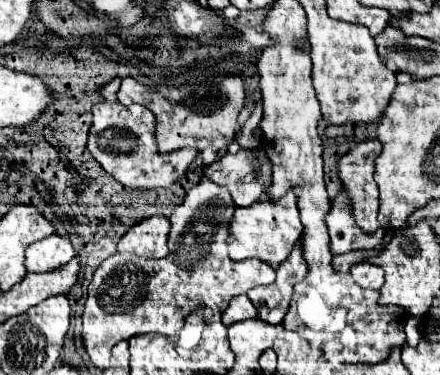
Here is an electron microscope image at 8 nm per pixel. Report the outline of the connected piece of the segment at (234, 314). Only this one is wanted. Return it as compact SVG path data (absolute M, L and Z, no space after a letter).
M246 295L234 297L232 305L228 305L228 309L222 313L224 325L244 321L244 319L252 319L252 317L256 317L256 307L252 305L252 301Z

